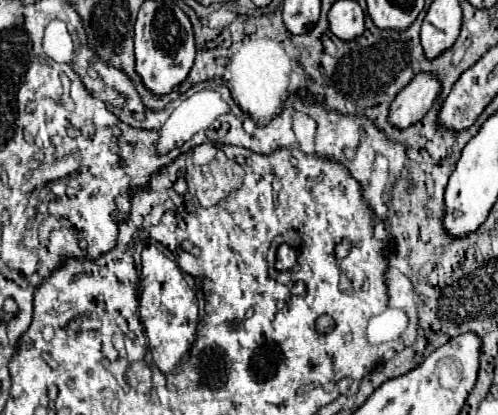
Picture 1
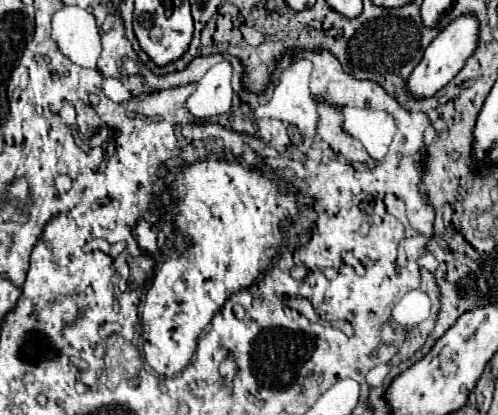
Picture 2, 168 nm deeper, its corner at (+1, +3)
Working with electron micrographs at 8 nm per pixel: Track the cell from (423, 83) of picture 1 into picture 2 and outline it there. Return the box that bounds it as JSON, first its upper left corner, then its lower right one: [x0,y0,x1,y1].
[409,13,479,97]

